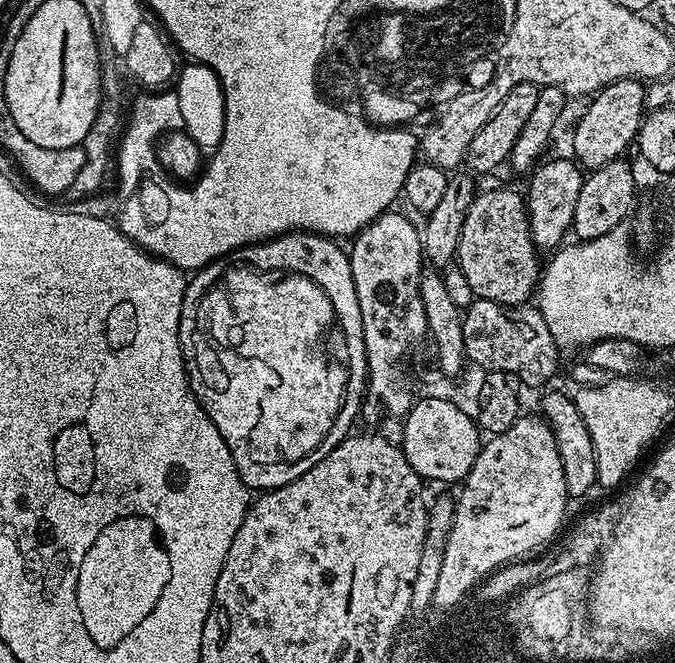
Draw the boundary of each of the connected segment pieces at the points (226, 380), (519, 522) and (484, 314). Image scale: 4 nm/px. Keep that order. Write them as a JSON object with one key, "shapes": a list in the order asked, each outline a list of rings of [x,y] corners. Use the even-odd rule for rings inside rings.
{"shapes":[[[[288,232],[275,240],[265,240],[247,248],[237,248],[222,262],[208,265],[191,277],[184,290],[184,305],[180,315],[180,349],[184,352],[184,368],[188,371],[188,381],[192,393],[206,410],[206,414],[218,426],[218,434],[226,442],[236,463],[242,482],[252,490],[271,490],[294,482],[306,470],[310,470],[330,450],[334,450],[353,431],[352,423],[362,408],[366,391],[368,358],[364,355],[364,335],[362,334],[362,314],[358,310],[358,294],[354,290],[354,278],[348,261],[349,253],[339,248],[335,239],[315,232]]],[[[536,414],[521,415],[504,433],[485,439],[461,488],[464,489],[460,497],[454,500],[456,513],[444,547],[442,574],[438,574],[438,586],[432,595],[431,607],[440,612],[462,603],[464,595],[467,592],[469,595],[488,573],[535,553],[540,544],[549,543],[561,531],[560,523],[570,503],[566,474],[562,474],[562,458],[558,454],[554,434],[548,423]]],[[[473,299],[469,308],[463,309],[462,338],[464,354],[481,370],[505,372],[521,385],[536,388],[544,384],[560,368],[561,349],[557,348],[539,307],[513,306],[489,300]]]]}

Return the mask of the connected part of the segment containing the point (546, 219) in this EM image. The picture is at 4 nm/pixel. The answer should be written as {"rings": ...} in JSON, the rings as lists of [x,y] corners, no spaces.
{"rings":[[[545,159],[530,176],[532,181],[528,184],[528,192],[526,191],[528,225],[532,241],[540,250],[544,250],[544,248],[556,250],[565,243],[574,218],[574,206],[578,206],[578,194],[582,194],[585,169],[575,159],[567,159]]]}

